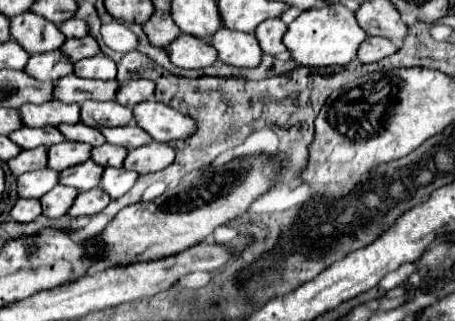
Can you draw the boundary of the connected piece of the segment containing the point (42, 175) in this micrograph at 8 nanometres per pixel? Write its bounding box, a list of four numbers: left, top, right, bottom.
[17,168,57,200]

